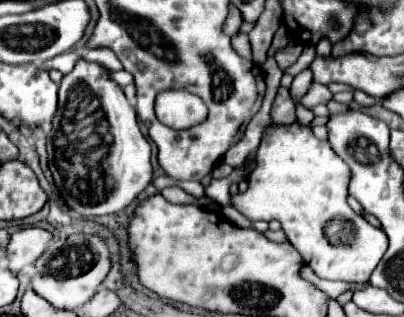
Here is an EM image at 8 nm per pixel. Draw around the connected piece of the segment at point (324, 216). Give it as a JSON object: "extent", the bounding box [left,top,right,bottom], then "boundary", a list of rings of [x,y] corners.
{"extent":[233,124,387,282],"boundary":[[[271,124],[257,150],[257,168],[249,174],[249,188],[245,194],[233,196],[233,206],[255,220],[277,220],[281,222],[287,240],[301,254],[303,262],[319,276],[327,280],[345,280],[345,282],[369,282],[371,272],[387,250],[387,236],[383,230],[371,226],[363,216],[355,214],[347,204],[347,184],[349,184],[349,166],[333,152],[329,142],[317,140],[311,128],[297,124],[277,126]]]}

